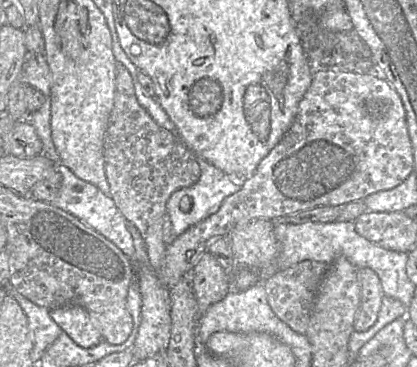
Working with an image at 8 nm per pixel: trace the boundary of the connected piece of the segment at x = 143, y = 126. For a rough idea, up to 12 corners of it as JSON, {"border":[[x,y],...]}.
{"border":[[116,61],[104,144],[110,195],[158,275],[173,192],[201,169]]}

